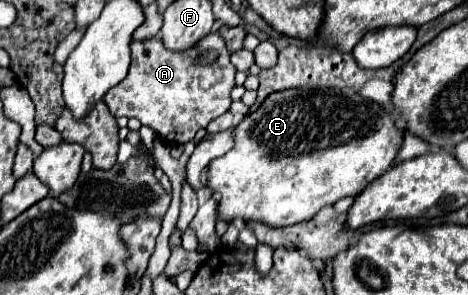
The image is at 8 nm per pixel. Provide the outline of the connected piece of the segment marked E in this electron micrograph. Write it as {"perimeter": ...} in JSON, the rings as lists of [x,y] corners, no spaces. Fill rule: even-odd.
{"perimeter":[[[286,89],[276,91],[264,103],[248,113],[234,127],[234,149],[210,161],[206,167],[206,187],[218,195],[218,221],[244,219],[258,221],[270,227],[288,227],[312,219],[322,207],[336,203],[342,197],[356,195],[370,181],[390,169],[402,145],[402,131],[394,125],[388,111],[358,93],[340,91],[306,91]]]}

